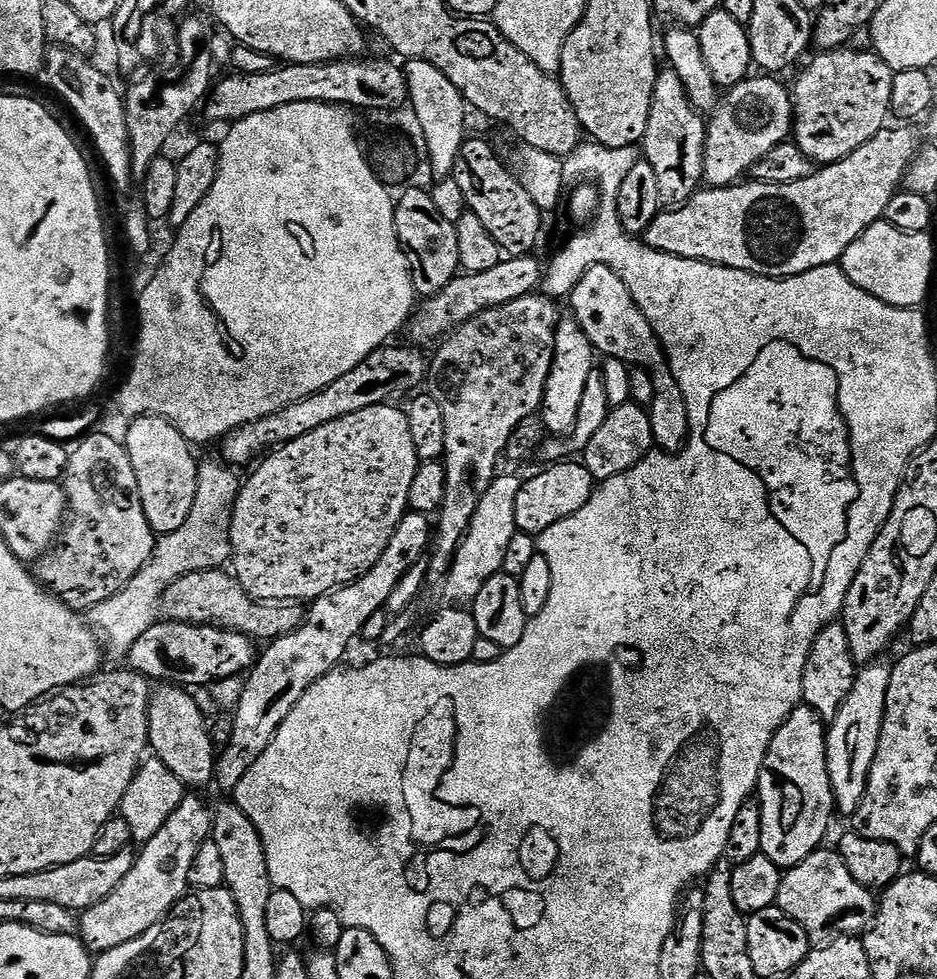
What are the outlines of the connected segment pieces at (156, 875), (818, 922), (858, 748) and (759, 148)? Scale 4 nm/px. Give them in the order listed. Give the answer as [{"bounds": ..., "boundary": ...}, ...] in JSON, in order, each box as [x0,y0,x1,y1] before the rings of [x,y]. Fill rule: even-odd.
[{"bounds":[78,795,213,954],"boundary":[[[185,795],[180,803],[173,807],[166,822],[162,822],[162,830],[158,830],[158,834],[154,834],[154,838],[150,838],[150,842],[146,842],[139,849],[140,852],[135,853],[134,866],[130,870],[130,874],[126,874],[126,878],[122,878],[118,890],[114,890],[114,894],[110,894],[102,902],[79,913],[78,936],[89,953],[99,954],[114,946],[122,946],[122,942],[130,942],[134,938],[146,934],[146,930],[150,930],[150,926],[160,923],[172,911],[173,906],[189,891],[188,879],[190,878],[190,865],[194,862],[194,854],[198,854],[198,846],[202,846],[202,842],[209,839],[212,834],[213,809],[207,808],[196,796],[199,795]]]},{"bounds":[775,846,878,946],"boundary":[[[821,846],[811,852],[798,866],[787,869],[780,877],[775,907],[781,908],[794,922],[806,930],[809,945],[823,946],[839,936],[856,936],[868,931],[876,917],[878,900],[873,889],[862,886],[850,878],[846,862],[839,851]]]},{"bounds":[826,662,892,818],"boundary":[[[873,662],[863,665],[854,678],[854,686],[850,694],[846,694],[846,702],[842,702],[842,710],[830,721],[826,728],[826,766],[830,774],[830,786],[836,799],[835,811],[851,818],[858,810],[862,798],[866,794],[866,786],[870,778],[870,766],[874,762],[874,754],[878,754],[878,738],[882,734],[882,722],[886,710],[886,690],[890,690],[890,674],[892,664]]]},{"bounds":[703,74,793,188],"boundary":[[[756,74],[723,93],[722,99],[707,121],[704,133],[703,183],[707,187],[730,188],[733,184],[741,183],[751,173],[752,167],[762,158],[766,158],[770,150],[774,150],[774,146],[785,143],[793,135],[792,92],[784,89],[776,80],[779,79],[768,74]]]}]

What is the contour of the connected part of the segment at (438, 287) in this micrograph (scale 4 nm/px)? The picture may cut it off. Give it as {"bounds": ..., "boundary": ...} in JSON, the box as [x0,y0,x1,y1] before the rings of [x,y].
{"bounds":[395,188,459,298],"boundary":[[[410,188],[401,197],[397,197],[395,205],[395,230],[402,254],[407,258],[417,295],[427,298],[442,291],[459,273],[456,226],[438,213],[427,189]]]}

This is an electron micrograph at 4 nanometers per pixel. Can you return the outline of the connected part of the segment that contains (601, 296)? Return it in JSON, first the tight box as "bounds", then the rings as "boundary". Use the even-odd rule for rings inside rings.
{"bounds":[570,264,688,451],"boundary":[[[605,264],[588,268],[572,291],[570,303],[571,315],[582,326],[586,338],[590,338],[593,349],[601,357],[620,360],[632,368],[644,368],[652,373],[654,399],[646,408],[652,427],[652,439],[659,451],[680,451],[688,440],[688,407],[678,382],[674,382],[674,374],[668,369],[660,339],[654,334],[650,322],[646,322],[646,314],[638,310],[626,282]]]}

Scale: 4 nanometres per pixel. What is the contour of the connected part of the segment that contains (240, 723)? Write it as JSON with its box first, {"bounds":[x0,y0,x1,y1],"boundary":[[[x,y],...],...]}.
{"bounds":[214,510,433,794],"boundary":[[[411,510],[405,512],[402,522],[398,522],[398,530],[394,530],[394,538],[390,538],[390,546],[386,546],[382,558],[378,558],[378,562],[374,562],[374,566],[366,574],[362,574],[362,578],[358,578],[352,584],[336,588],[333,592],[322,594],[318,599],[311,601],[303,624],[300,624],[290,634],[271,641],[265,647],[268,649],[265,652],[263,649],[257,655],[256,663],[252,665],[243,681],[241,698],[234,709],[233,736],[218,752],[214,777],[215,787],[220,787],[228,794],[235,793],[238,782],[242,782],[242,778],[246,778],[250,766],[254,766],[254,762],[258,762],[260,755],[268,749],[274,734],[282,726],[286,714],[290,714],[290,710],[294,710],[298,698],[302,698],[302,694],[306,694],[306,690],[318,678],[337,671],[341,667],[340,659],[347,654],[352,639],[355,641],[359,637],[362,626],[376,612],[385,609],[390,594],[394,591],[394,586],[398,586],[398,582],[402,582],[402,578],[410,570],[410,566],[419,564],[425,559],[430,548],[433,531],[433,525],[425,513]]]}

